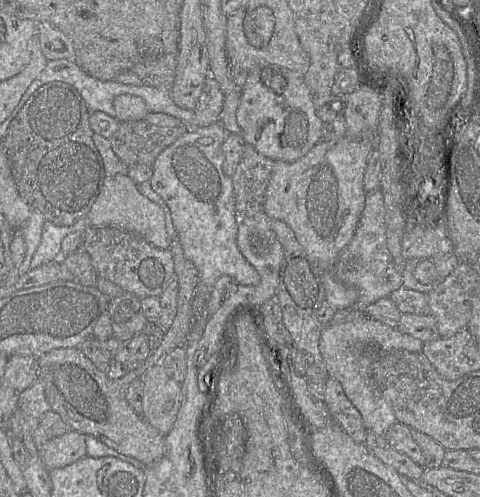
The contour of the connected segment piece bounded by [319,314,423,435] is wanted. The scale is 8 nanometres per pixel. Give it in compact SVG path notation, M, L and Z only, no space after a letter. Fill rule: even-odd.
M365 314L359 315L351 321L325 325L319 340L319 350L328 376L341 384L346 397L361 414L367 431L384 435L397 420L391 406L372 382L371 355L374 353L373 347L381 350L404 350L420 353L423 342Z

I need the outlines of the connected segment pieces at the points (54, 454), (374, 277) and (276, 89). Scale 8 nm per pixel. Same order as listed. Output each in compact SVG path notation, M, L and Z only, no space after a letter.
M70 430L48 440L38 451L47 470L65 467L87 455L85 435Z
M379 183L379 189L378 190L374 190L371 192L366 193L365 195L365 204L364 204L364 209L361 213L359 222L358 222L358 226L356 228L356 231L354 233L353 238L351 239L350 243L344 248L344 253L345 254L352 254L354 256L354 262L353 262L353 266L351 266L350 268L348 268L344 263L342 263L342 261L337 261L335 262L334 266L333 266L333 271L335 276L337 277L337 279L342 282L343 284L349 286L349 287L353 287L358 291L358 299L357 302L355 304L355 306L353 308L357 308L360 309L361 311L363 311L363 309L369 305L372 304L374 302L376 302L377 300L381 299L381 298L385 298L385 297L389 297L389 295L396 289L398 289L399 287L403 286L402 285L402 276L401 276L401 271L396 267L393 258L391 257L388 248L387 248L387 243L386 243L386 228L385 228L385 209L384 209L384 204L383 204L383 197L382 197L382 193L380 190L380 183Z
M282 67L255 68L244 76L236 120L244 144L250 144L272 161L294 162L322 140L322 122L316 114L303 74Z

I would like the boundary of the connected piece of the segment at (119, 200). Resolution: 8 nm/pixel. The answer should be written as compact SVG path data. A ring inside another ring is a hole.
M127 174L106 176L102 192L86 218L89 226L117 228L142 237L157 249L169 249L171 240L167 236L165 217L162 209L140 194L135 183Z

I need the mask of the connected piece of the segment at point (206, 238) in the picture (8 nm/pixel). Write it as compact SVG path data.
M219 124L188 128L164 149L152 165L150 186L166 203L184 256L198 271L201 291L210 296L215 282L223 275L245 286L260 282L257 271L246 261L237 246L235 198L231 178L223 172L222 144L227 132Z

